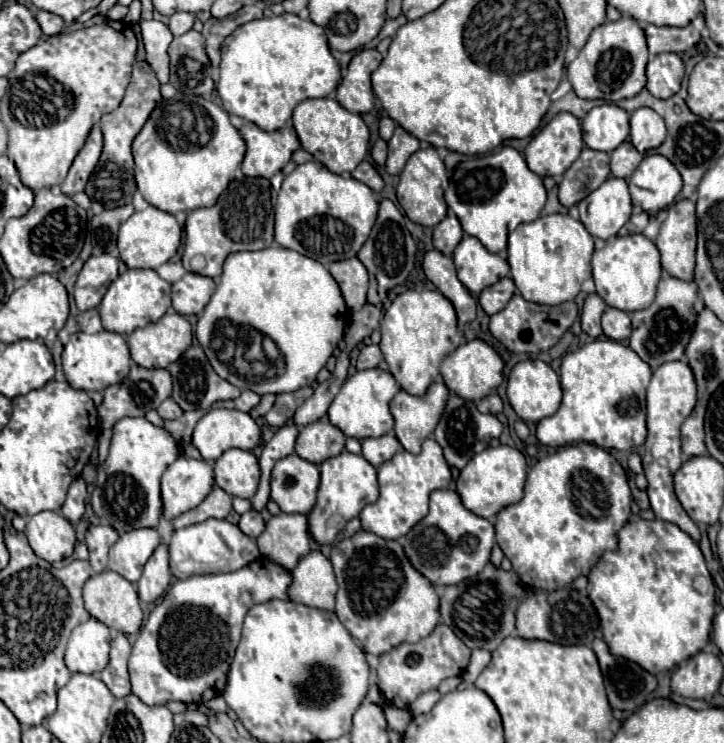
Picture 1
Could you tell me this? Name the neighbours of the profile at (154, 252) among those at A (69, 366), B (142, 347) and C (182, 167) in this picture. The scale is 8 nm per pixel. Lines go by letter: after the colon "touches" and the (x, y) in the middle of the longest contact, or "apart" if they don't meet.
A: apart
B: apart
C: touches (162, 210)

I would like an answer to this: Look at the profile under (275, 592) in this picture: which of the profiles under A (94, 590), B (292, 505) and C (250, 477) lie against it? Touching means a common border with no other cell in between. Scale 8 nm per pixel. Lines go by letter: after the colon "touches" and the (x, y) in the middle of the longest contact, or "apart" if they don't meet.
A: touches (141, 625)
B: apart
C: apart

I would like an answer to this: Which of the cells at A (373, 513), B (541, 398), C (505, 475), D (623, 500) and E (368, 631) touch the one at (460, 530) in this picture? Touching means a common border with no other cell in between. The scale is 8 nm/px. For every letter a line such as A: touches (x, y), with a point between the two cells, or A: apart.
A: touches (427, 510)
B: apart
C: touches (468, 508)
D: touches (494, 532)
E: touches (414, 566)

